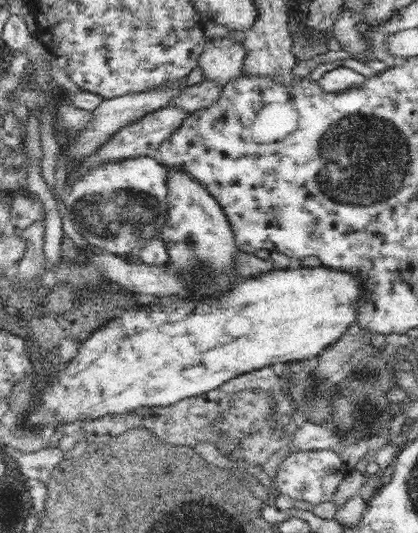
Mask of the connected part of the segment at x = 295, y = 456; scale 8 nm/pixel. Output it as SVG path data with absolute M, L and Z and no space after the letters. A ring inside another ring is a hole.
M295 448L276 469L273 481L277 485L280 495L285 495L294 501L299 500L311 503L311 505L321 505L327 501L333 502L339 484L350 473L351 468L336 451Z

